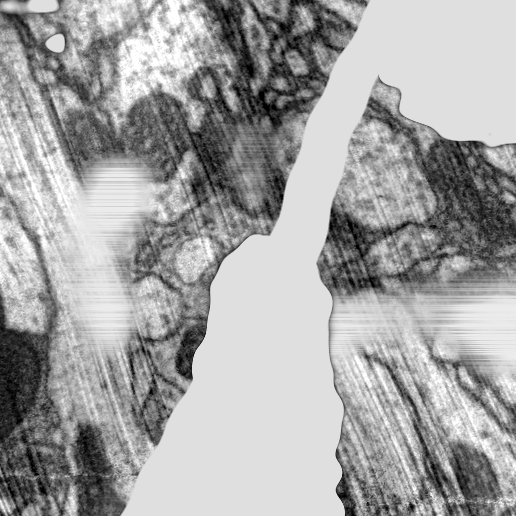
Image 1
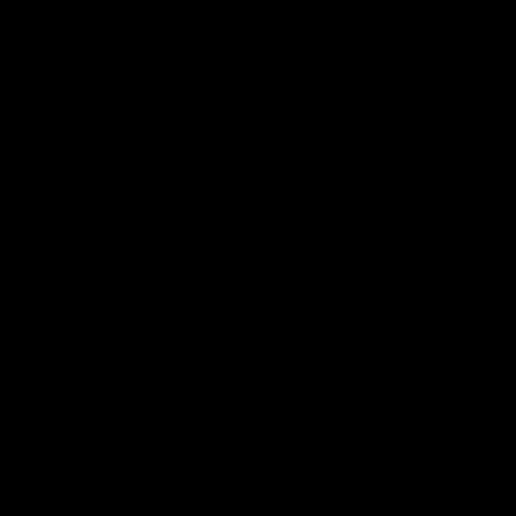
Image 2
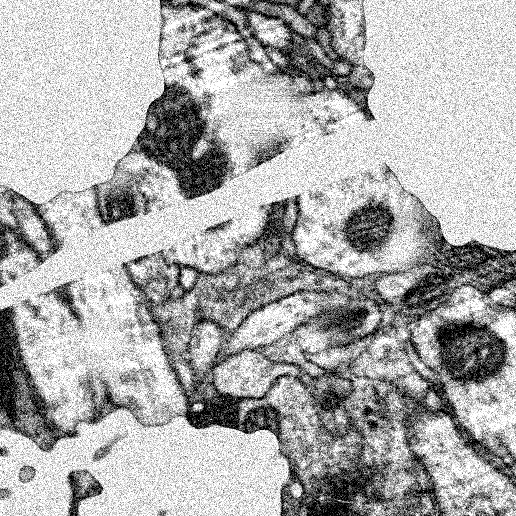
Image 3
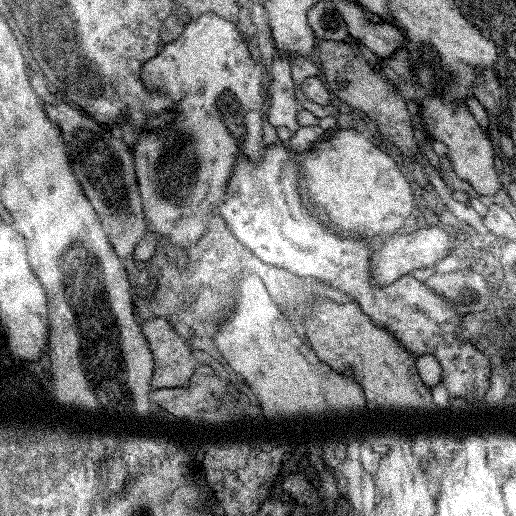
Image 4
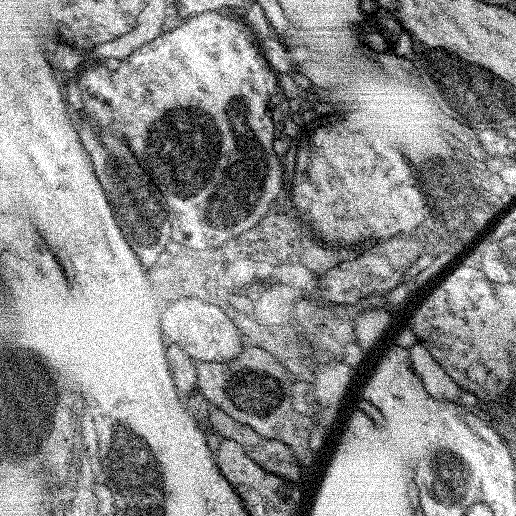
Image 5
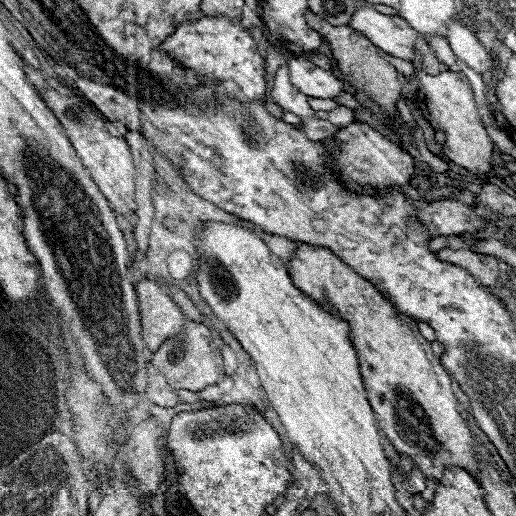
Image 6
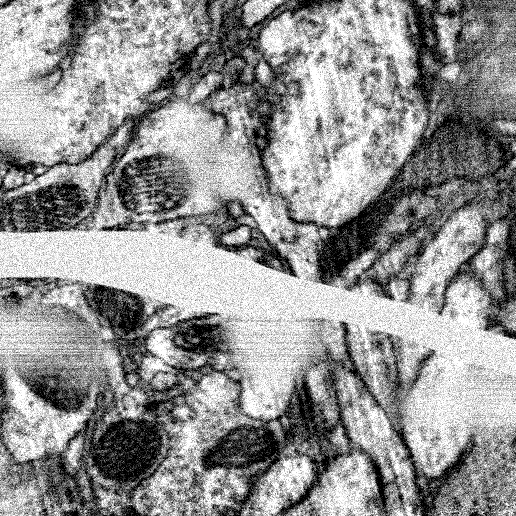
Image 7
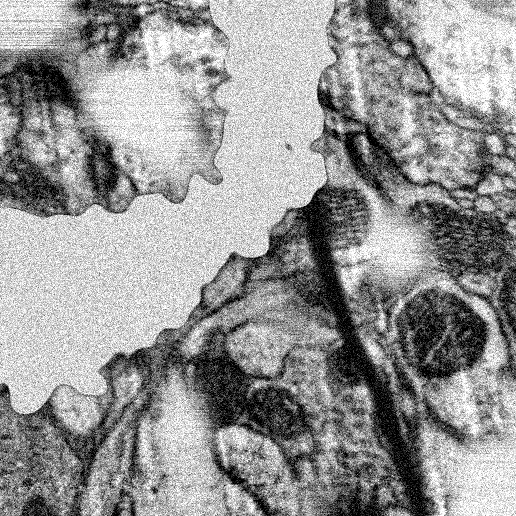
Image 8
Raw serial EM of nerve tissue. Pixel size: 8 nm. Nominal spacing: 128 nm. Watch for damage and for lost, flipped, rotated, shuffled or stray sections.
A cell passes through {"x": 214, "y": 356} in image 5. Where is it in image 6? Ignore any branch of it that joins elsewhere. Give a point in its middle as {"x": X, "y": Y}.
{"x": 162, "y": 318}

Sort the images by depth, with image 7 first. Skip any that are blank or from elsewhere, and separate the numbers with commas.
7, 8, 3, 5, 1, 4, 6

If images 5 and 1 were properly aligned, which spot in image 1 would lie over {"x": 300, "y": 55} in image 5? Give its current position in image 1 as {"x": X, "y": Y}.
{"x": 270, "y": 38}

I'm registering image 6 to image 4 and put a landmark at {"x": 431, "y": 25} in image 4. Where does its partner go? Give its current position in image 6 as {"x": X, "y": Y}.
{"x": 432, "y": 15}

